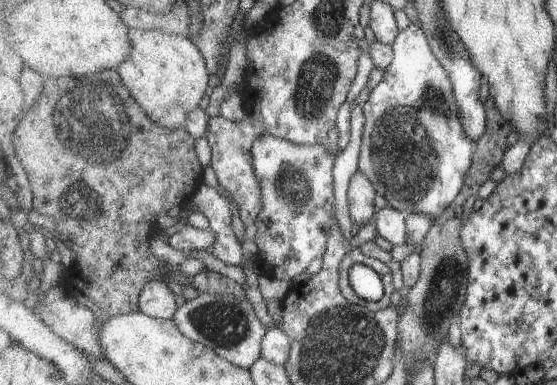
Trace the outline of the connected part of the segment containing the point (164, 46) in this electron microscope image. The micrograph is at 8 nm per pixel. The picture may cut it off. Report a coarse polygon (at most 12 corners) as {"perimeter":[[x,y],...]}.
{"perimeter":[[130,29],[118,68],[154,123],[184,128],[211,73],[190,38]]}

